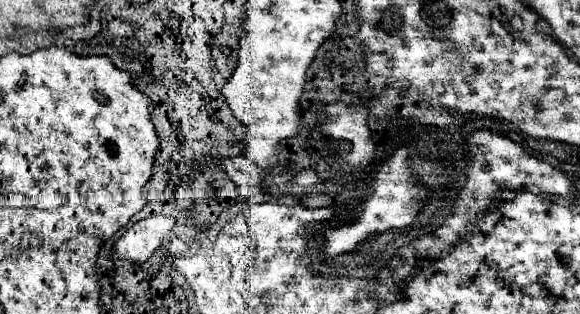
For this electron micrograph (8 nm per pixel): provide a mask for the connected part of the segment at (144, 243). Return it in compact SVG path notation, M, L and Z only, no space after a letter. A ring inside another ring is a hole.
M152 216L132 224L126 234L114 244L114 252L120 258L134 262L146 262L156 248L162 246L166 234L174 228L174 218L170 216Z

